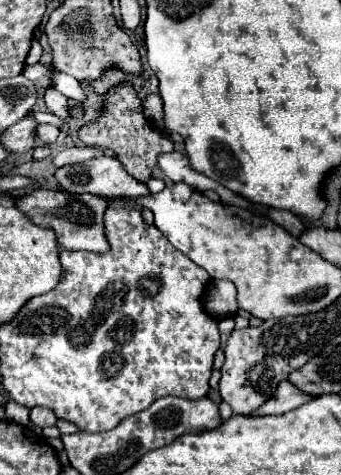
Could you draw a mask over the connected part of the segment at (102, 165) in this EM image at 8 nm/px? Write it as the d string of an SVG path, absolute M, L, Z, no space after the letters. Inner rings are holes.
M101 156L79 164L61 166L55 172L57 184L65 192L83 194L91 192L97 196L147 196L151 194L143 182L129 176L117 158Z

